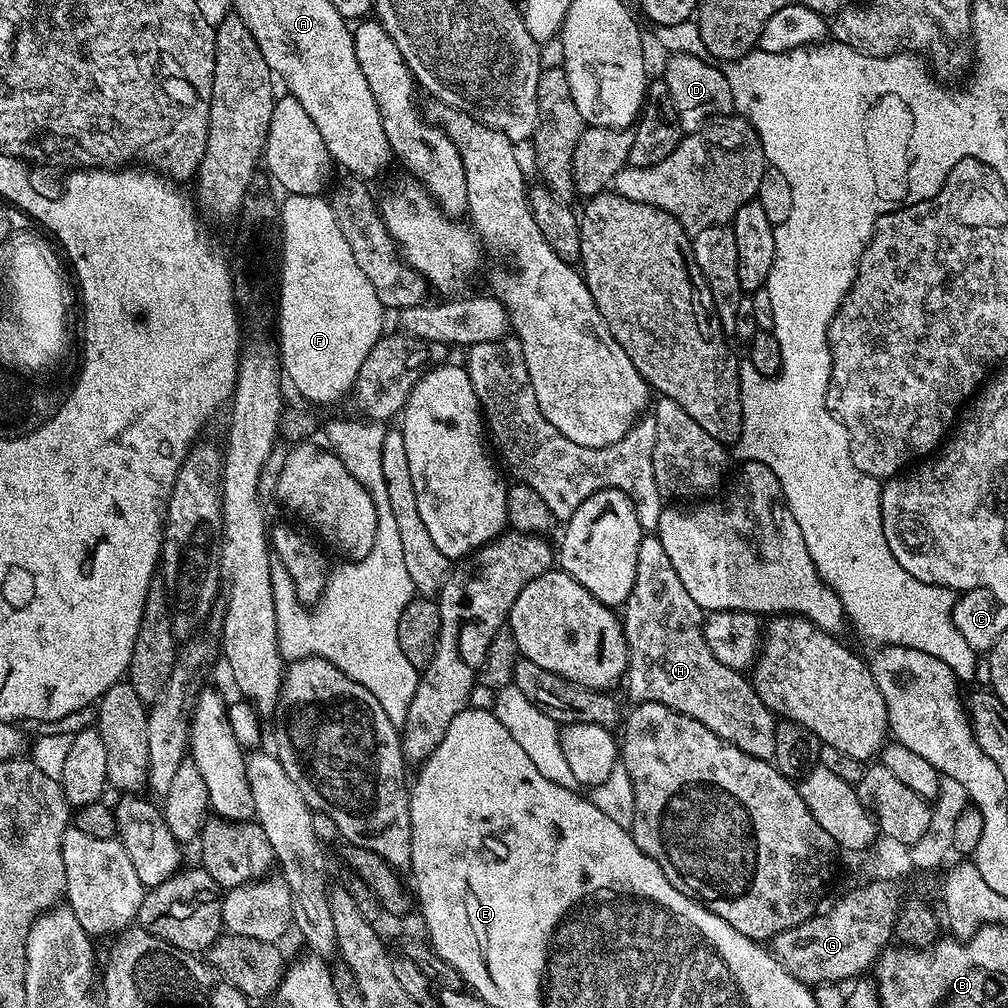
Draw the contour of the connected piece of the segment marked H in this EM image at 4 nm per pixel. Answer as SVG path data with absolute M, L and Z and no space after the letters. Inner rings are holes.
M645 534L638 546L638 570L634 574L634 590L630 590L628 600L622 606L622 623L624 637L628 647L628 670L626 685L636 704L658 702L662 706L670 706L670 710L684 712L690 718L702 722L718 738L734 745L738 750L750 754L759 760L772 760L776 749L774 734L778 723L777 717L753 692L747 675L734 671L730 666L722 666L718 658L714 658L710 646L706 646L704 637L705 613L690 598L686 586L678 579L678 573L666 555L662 542L654 534Z

